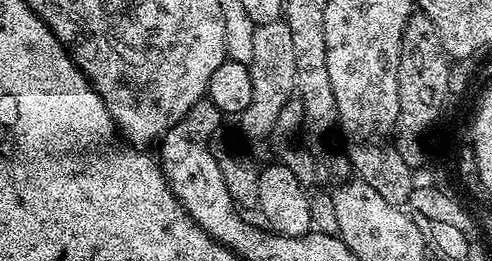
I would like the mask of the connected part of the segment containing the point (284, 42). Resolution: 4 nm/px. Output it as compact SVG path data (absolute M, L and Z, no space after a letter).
M283 19L256 25L253 58L248 69L254 82L254 98L250 98L250 106L240 113L238 123L246 139L267 141L278 122L278 114L282 114L282 106L293 99L296 90L294 41L290 39L290 26Z

